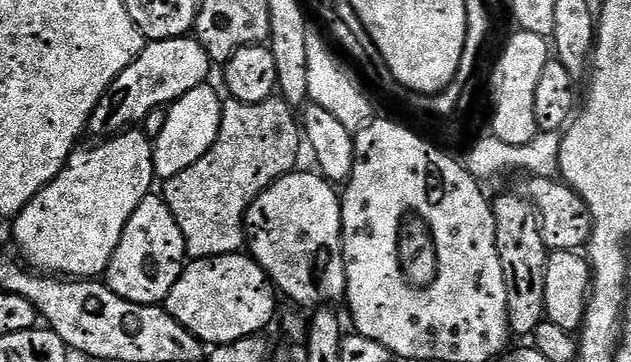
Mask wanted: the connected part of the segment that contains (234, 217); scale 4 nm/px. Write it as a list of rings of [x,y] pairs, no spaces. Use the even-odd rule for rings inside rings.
[[[274,96],[259,104],[226,101],[221,108],[219,136],[215,136],[215,144],[211,144],[208,152],[195,160],[191,168],[183,168],[179,176],[171,176],[163,182],[163,197],[167,208],[171,208],[171,216],[175,216],[175,224],[179,224],[179,232],[183,232],[186,255],[194,259],[238,253],[246,245],[245,214],[249,205],[272,182],[298,169],[297,157],[301,150],[303,154],[303,131],[299,118],[294,107],[288,106],[284,98]]]

